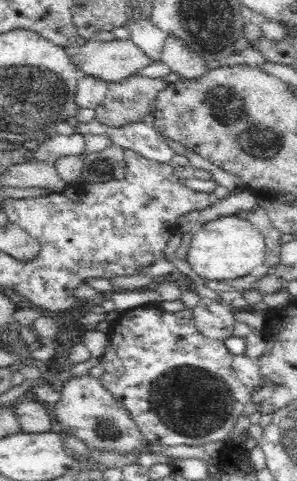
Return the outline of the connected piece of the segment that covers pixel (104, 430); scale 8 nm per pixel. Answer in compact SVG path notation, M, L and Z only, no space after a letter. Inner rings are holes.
M84 375L71 378L64 383L59 403L51 406L56 429L63 435L76 436L84 440L87 448L93 450L117 450L118 452L132 452L142 447L143 436L138 431L132 417L114 401L114 397L97 378Z

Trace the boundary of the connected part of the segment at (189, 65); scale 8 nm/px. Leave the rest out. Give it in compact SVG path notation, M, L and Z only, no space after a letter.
M167 36L160 60L168 64L171 72L180 74L181 78L186 80L200 78L208 71L206 69L207 60L175 36Z

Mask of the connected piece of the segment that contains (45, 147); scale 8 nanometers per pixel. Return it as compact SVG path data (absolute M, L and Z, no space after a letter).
M51 133L51 137L46 139L37 150L33 152L30 159L42 161L55 162L60 156L70 156L70 154L82 154L84 151L84 135L60 135L58 133Z

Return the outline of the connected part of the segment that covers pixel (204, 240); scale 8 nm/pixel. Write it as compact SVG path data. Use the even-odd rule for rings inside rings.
M220 216L216 220L197 226L188 246L188 258L192 270L206 281L230 281L250 275L256 266L265 261L265 236L248 219Z

